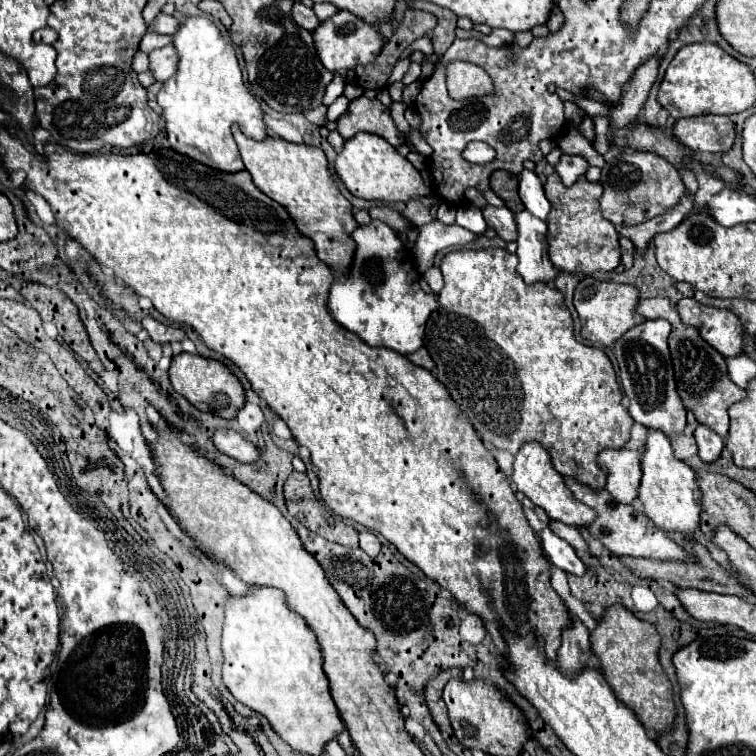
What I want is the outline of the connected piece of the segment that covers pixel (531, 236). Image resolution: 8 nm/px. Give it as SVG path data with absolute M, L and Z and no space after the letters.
M527 210L515 214L517 222L517 272L527 284L533 282L551 282L559 270L553 268L549 260L547 246L547 224Z

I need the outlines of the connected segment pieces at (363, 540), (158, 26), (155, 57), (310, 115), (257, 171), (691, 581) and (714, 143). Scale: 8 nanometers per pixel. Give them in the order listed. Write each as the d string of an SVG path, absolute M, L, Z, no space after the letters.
M361 532L361 534L359 534L359 546L361 546L361 550L365 550L369 556L377 556L377 554L379 554L379 548L381 548L377 536L371 534L371 532Z
M159 14L147 28L149 32L157 32L157 34L175 34L175 24L179 24L179 20L175 20L173 16L167 14Z
M171 44L149 52L149 72L159 82L163 82L163 80L167 80L167 76L175 74L175 64L177 64L177 56L175 56L175 48L171 48Z
M321 105L317 108L305 109L303 113L310 122L321 127L326 124L326 111L327 107L325 105Z
M233 124L231 130L239 146L245 170L253 178L253 184L259 186L259 190L265 192L269 198L273 198L275 202L283 204L289 210L297 228L315 242L317 256L327 266L331 266L337 274L347 274L347 268L355 252L355 242L351 240L349 234L357 228L357 222L353 218L351 204L337 190L335 180L329 174L323 150L319 146L295 144L273 136L253 140L247 138L237 124Z
M696 544L693 548L699 558L700 564L687 564L687 562L675 562L675 560L651 560L651 558L635 558L635 556L615 556L621 560L623 566L627 566L635 576L639 578L651 578L651 580L667 580L677 588L697 588L703 592L717 592L717 594L735 594L735 596L747 596L747 588L739 586L737 580L731 580L727 576L727 570L723 570L710 556L707 548Z
M729 116L679 118L673 126L675 138L693 152L723 154L733 146L735 126Z

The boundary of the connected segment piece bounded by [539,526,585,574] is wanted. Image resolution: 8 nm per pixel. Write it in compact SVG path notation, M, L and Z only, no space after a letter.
M549 526L541 530L539 540L541 540L543 552L557 568L571 572L571 574L583 574L585 572L585 564L581 562L577 552L571 548L571 544L567 544L563 538L559 538Z

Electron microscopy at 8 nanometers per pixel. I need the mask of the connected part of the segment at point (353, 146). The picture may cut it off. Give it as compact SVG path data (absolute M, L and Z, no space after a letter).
M359 132L345 142L343 150L337 154L335 172L353 196L365 200L407 202L409 198L429 194L427 186L423 184L419 172L411 166L411 162L403 158L391 144L387 144L387 140L369 132Z

